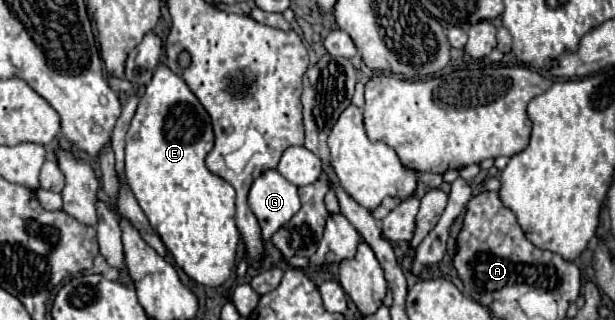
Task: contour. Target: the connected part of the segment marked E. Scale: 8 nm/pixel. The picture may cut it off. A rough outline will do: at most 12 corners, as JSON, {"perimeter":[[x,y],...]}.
{"perimeter":[[159,64],[125,174],[177,266],[231,276],[235,190],[207,110]]}

